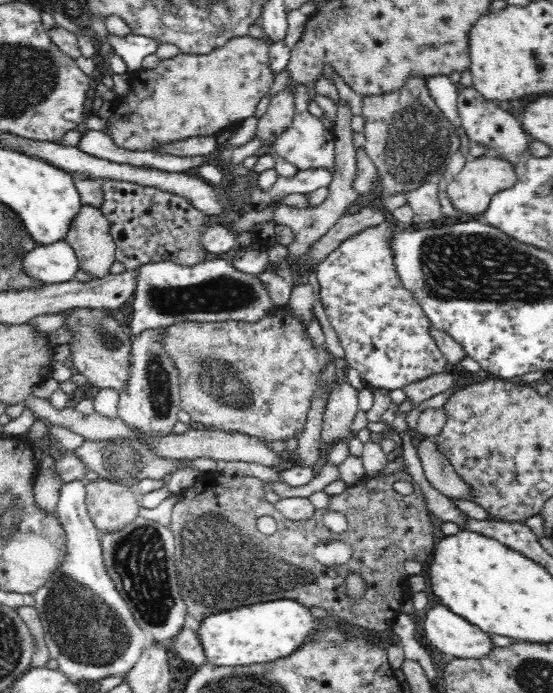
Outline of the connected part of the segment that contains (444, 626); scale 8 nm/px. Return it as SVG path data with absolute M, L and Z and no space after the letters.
M440 601L426 612L424 632L429 642L449 658L486 658L495 646L490 633L454 614Z

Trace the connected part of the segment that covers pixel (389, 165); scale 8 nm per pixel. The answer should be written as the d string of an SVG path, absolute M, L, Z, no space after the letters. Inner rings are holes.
M414 74L401 90L362 98L362 116L365 118L364 149L378 169L380 198L416 190L426 182L438 183L448 166L450 156L458 150L460 139L456 135L457 123L448 120L442 110L436 107L434 99L430 97L427 82L428 79Z

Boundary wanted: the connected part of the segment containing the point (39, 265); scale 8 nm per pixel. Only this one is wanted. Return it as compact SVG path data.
M65 241L38 245L23 254L22 268L34 282L44 285L68 282L78 272L79 262L74 249Z

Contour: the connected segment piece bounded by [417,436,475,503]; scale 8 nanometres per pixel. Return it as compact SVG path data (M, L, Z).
M420 436L417 454L422 462L426 479L440 494L450 499L475 502L469 486L455 473L444 454L439 452L434 439Z

